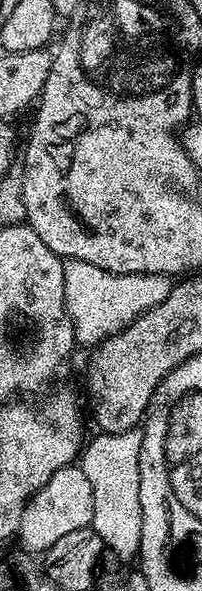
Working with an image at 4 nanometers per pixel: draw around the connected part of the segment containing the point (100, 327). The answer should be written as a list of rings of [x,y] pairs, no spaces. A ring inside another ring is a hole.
[[[68,259],[64,262],[64,301],[68,309],[68,317],[74,323],[74,337],[79,344],[103,343],[108,337],[120,333],[132,321],[136,321],[148,309],[160,305],[164,297],[168,297],[171,280],[165,275],[121,275],[108,273],[96,265],[88,265],[88,261]]]

